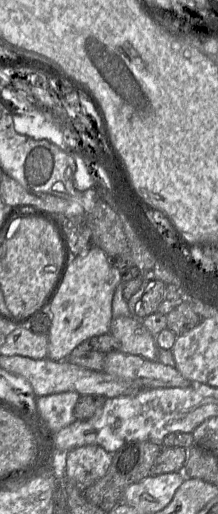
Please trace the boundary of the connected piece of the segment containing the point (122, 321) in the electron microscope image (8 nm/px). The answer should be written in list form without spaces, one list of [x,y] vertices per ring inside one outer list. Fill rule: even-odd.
[[[115,317],[111,322],[109,334],[120,343],[122,353],[139,355],[150,361],[158,361],[159,346],[141,321],[136,317]]]

